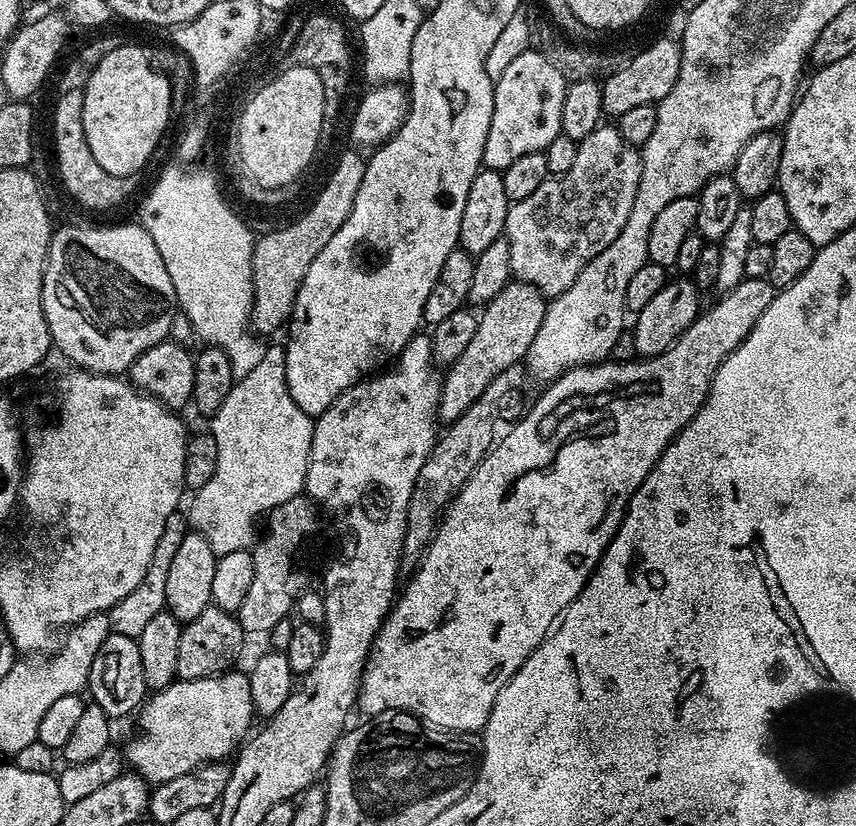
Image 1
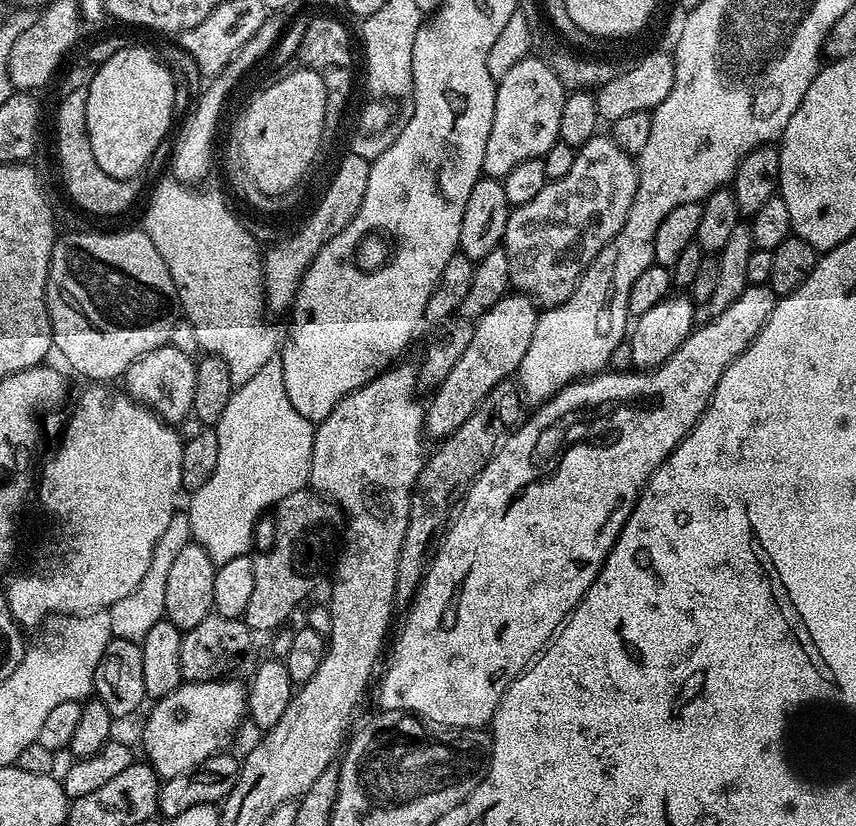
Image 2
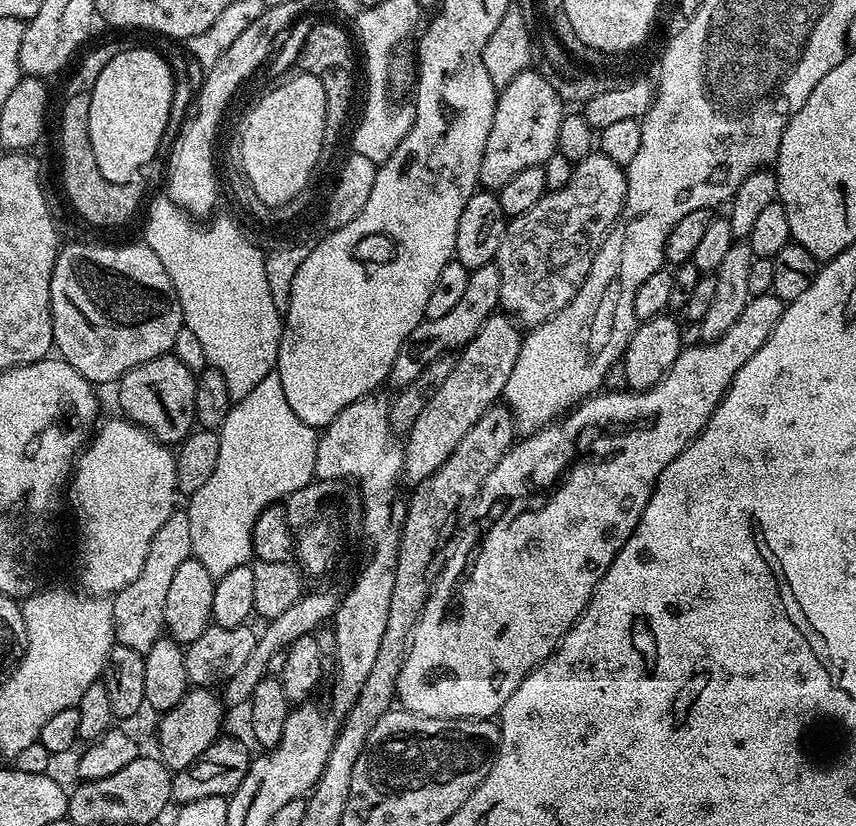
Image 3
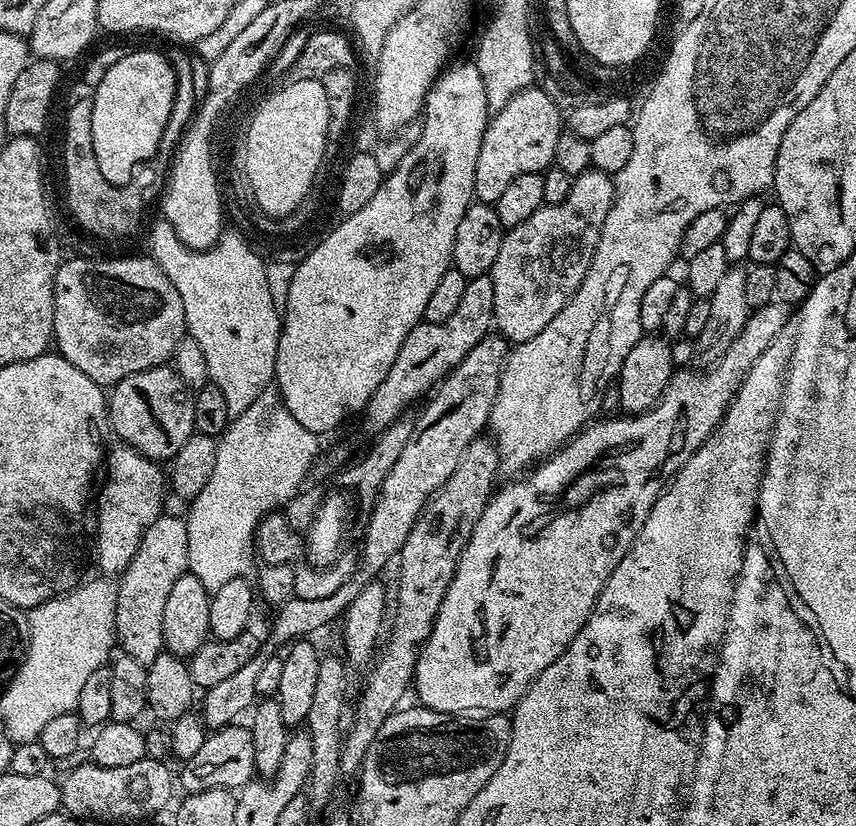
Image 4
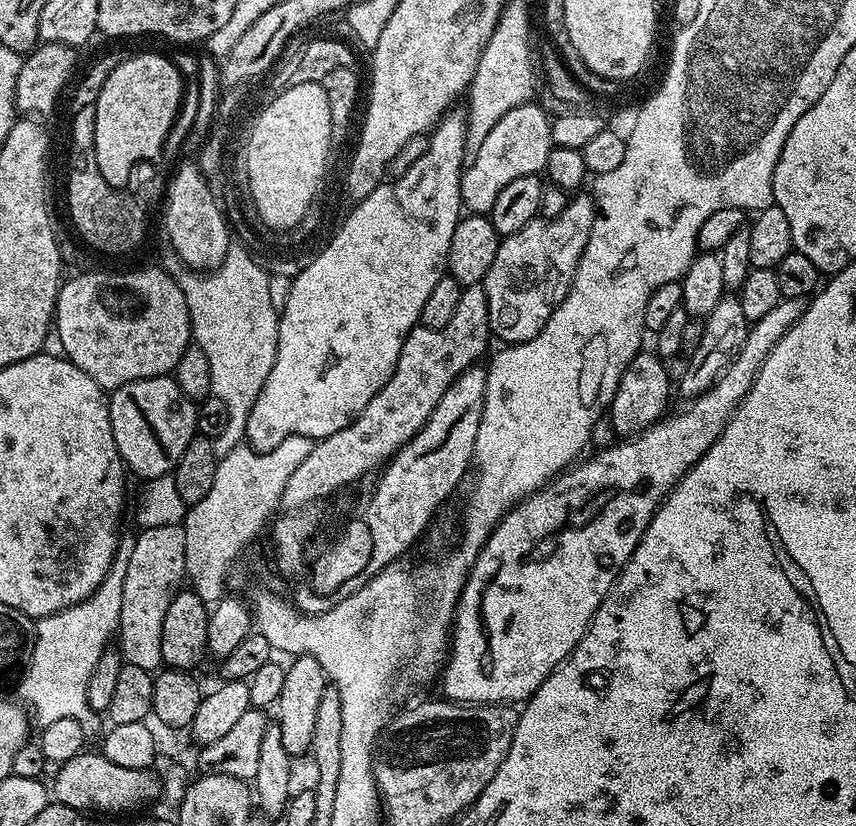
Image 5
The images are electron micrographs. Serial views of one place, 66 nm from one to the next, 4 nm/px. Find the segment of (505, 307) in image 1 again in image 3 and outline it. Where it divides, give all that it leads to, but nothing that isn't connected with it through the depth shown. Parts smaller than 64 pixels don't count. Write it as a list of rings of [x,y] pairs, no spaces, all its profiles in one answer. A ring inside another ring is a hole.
[[[493,314],[486,318],[479,334],[469,344],[464,345],[459,353],[460,361],[448,368],[446,382],[442,382],[438,394],[430,398],[430,406],[426,406],[422,414],[418,414],[414,426],[406,433],[403,479],[407,483],[409,480],[409,485],[415,486],[421,484],[426,478],[430,478],[434,470],[438,470],[438,466],[442,466],[442,462],[446,462],[446,458],[454,454],[458,442],[466,438],[470,426],[474,426],[474,422],[478,422],[478,418],[482,418],[482,414],[503,397],[506,382],[509,381],[511,371],[514,370],[514,362],[518,362],[521,339],[521,325],[511,315]]]

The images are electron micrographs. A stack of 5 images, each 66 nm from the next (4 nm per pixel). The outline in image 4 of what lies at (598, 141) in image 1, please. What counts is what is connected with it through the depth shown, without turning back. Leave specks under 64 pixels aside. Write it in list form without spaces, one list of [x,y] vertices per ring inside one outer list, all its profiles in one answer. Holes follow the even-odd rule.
[[[589,170],[573,179],[570,194],[566,194],[562,202],[545,204],[544,207],[534,210],[534,214],[530,214],[526,222],[505,231],[502,250],[498,250],[498,258],[494,258],[490,275],[494,286],[492,323],[495,331],[503,336],[509,345],[525,344],[530,342],[530,338],[542,334],[542,330],[546,330],[546,326],[550,326],[553,318],[570,302],[578,286],[582,286],[582,278],[586,278],[586,270],[590,270],[592,265],[613,195],[613,177],[607,172]]]

